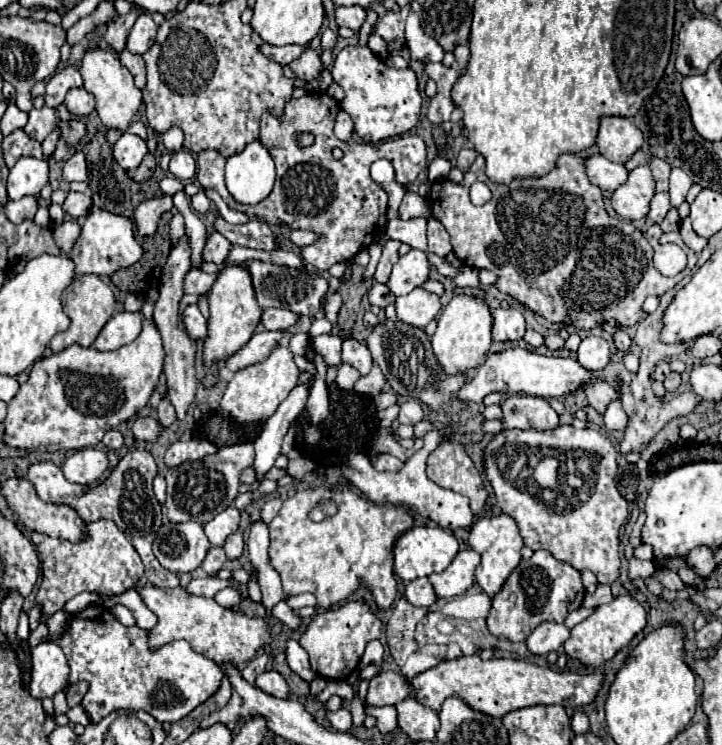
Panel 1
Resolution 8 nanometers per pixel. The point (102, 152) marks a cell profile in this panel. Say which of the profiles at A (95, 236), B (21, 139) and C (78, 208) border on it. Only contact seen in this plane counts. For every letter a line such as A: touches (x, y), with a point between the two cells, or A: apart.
A: touches (110, 212)
B: apart
C: touches (91, 198)

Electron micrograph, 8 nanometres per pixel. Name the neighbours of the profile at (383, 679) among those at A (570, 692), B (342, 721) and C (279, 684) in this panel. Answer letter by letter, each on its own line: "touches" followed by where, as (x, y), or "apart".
A: touches (412, 687)
B: apart
C: apart

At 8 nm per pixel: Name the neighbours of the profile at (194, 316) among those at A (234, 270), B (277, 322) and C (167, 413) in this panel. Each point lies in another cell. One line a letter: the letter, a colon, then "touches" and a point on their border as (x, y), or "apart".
A: touches (207, 329)
B: apart
C: apart

